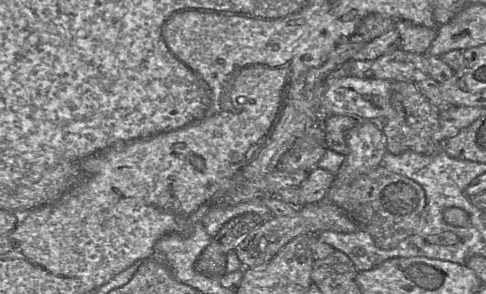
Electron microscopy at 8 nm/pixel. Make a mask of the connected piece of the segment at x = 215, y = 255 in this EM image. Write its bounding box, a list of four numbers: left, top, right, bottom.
[194,213,263,277]

